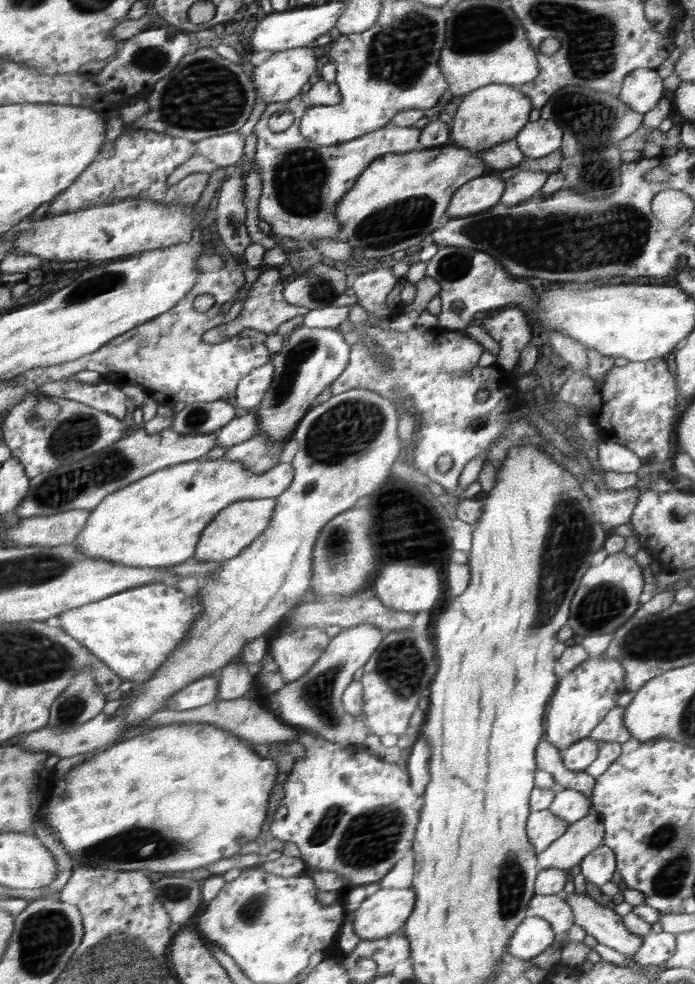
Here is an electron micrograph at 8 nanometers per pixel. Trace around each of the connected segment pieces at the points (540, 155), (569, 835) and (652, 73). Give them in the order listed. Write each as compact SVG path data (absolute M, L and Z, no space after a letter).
M540 118L525 124L515 139L525 158L543 159L560 150L564 130L553 120Z
M589 812L574 824L569 824L566 832L540 854L538 869L570 870L583 863L586 856L604 844L604 840L605 825L601 817L596 812Z
M637 68L625 76L618 95L634 112L644 115L658 104L658 100L664 96L664 89L662 78L655 69Z

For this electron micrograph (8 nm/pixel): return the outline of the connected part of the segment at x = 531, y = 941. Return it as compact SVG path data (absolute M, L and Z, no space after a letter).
M527 917L514 931L510 939L508 953L527 961L544 952L556 939L553 925L540 917Z

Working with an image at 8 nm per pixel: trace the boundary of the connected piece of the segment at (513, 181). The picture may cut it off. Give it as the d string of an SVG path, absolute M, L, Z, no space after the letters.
M523 169L505 181L505 192L501 196L502 204L514 206L524 203L540 193L548 182L549 173L543 170Z

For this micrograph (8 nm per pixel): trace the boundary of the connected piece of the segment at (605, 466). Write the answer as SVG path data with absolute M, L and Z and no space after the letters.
M612 441L600 442L598 456L602 471L636 473L636 470L642 466L642 458L637 453L625 445Z

